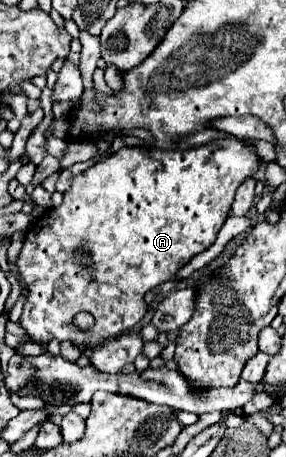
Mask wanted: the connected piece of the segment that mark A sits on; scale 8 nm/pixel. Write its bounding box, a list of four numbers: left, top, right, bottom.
[16,136,260,348]

